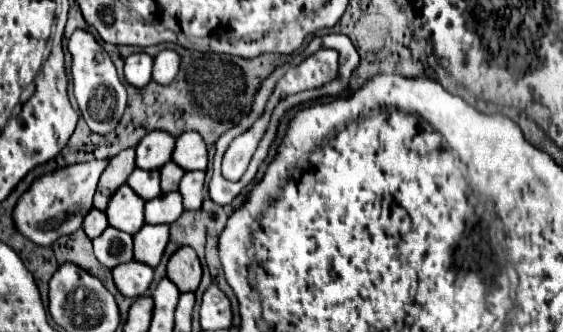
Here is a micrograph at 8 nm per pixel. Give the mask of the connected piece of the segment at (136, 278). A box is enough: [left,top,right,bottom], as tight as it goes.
[112,262,152,298]

